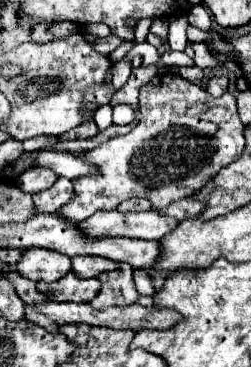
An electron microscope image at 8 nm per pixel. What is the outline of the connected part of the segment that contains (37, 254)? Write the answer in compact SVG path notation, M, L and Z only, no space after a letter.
M24 250L20 262L16 264L16 272L32 282L56 282L70 272L70 258L64 254L56 254L52 250Z

